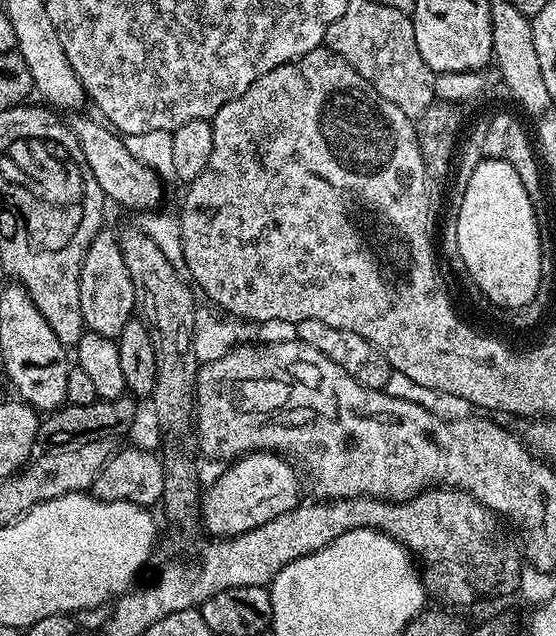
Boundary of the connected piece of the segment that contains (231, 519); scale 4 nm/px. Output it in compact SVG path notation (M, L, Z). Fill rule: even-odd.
M267 450L245 452L243 456L231 461L225 468L228 469L209 488L207 485L203 489L200 498L202 528L203 531L209 532L209 537L227 538L249 532L266 522L270 522L270 518L278 518L278 514L286 514L290 510L294 510L302 502L302 496L300 496L301 473L289 457L279 452L269 452Z

